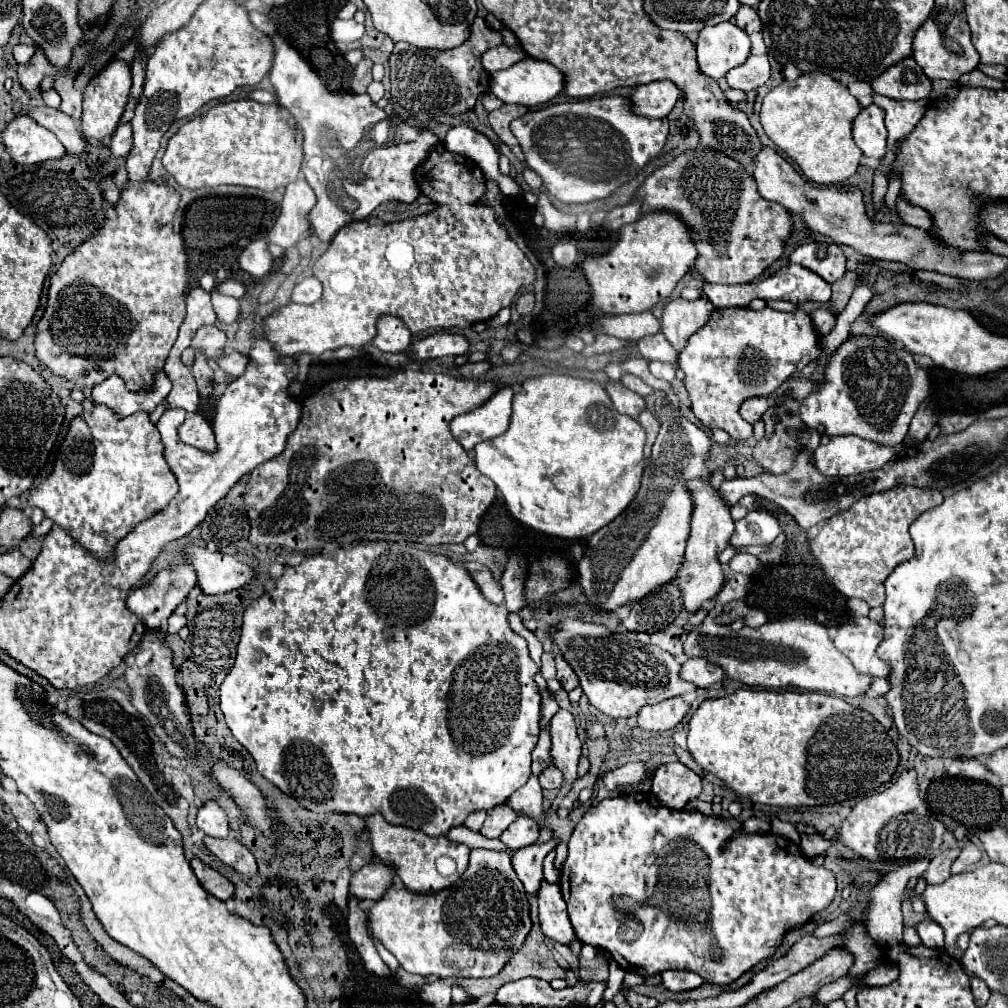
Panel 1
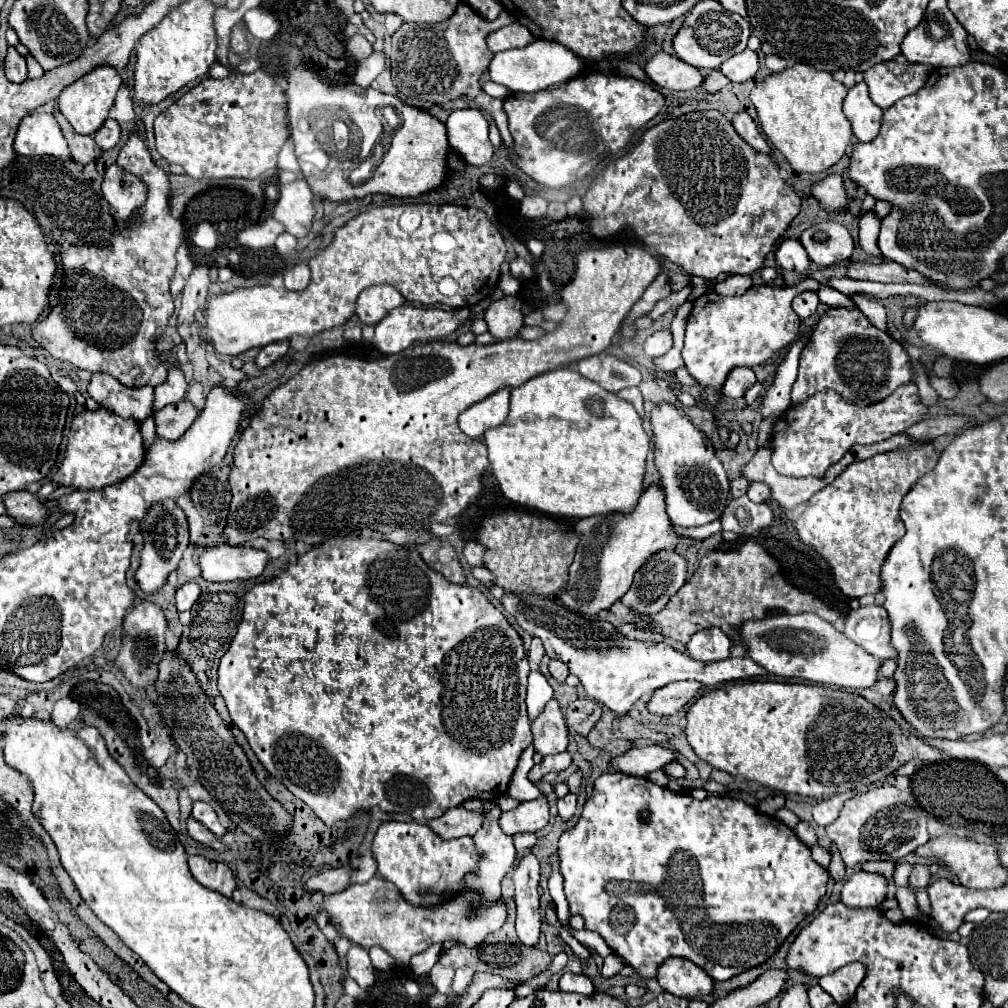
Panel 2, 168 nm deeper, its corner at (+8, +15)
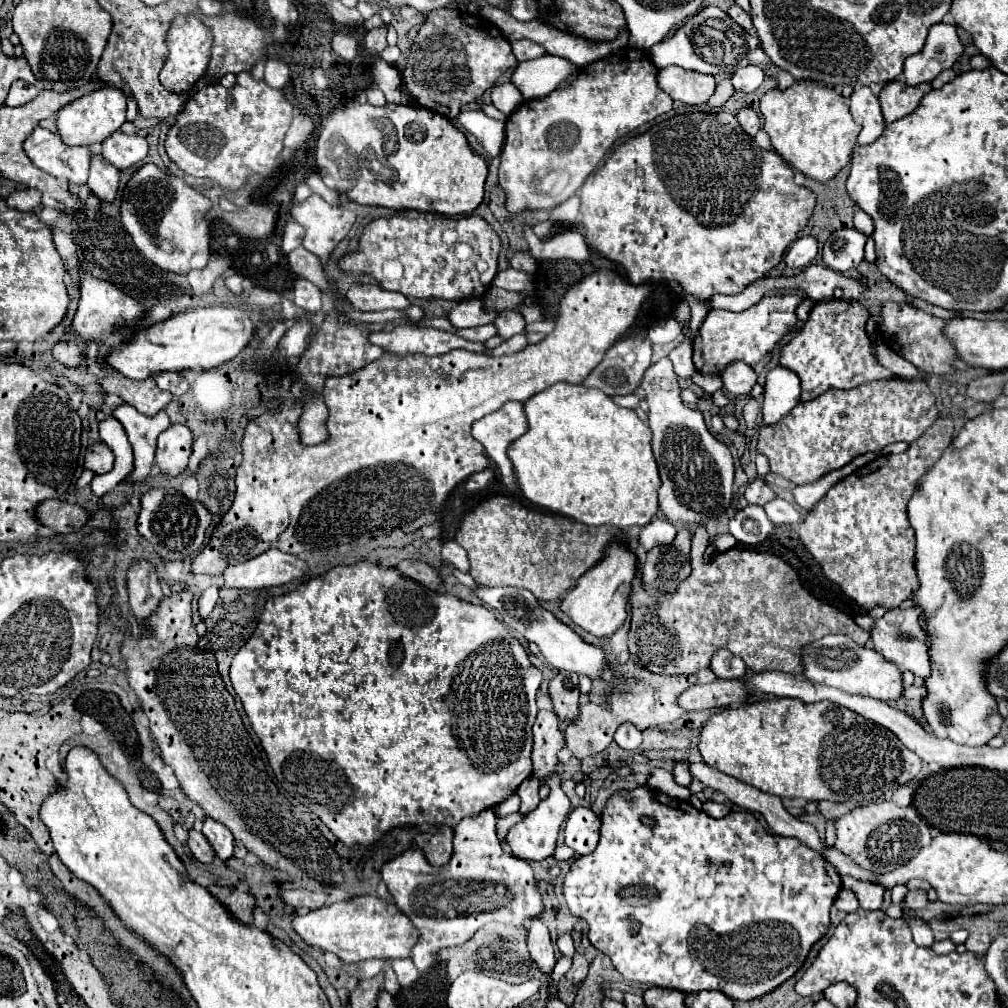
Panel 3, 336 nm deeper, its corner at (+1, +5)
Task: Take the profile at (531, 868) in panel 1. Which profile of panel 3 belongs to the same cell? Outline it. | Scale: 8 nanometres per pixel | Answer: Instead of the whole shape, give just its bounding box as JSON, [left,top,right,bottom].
[527,918,557,996]

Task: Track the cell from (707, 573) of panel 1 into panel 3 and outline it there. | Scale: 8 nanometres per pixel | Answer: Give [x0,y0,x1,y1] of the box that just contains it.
[639,358,733,526]

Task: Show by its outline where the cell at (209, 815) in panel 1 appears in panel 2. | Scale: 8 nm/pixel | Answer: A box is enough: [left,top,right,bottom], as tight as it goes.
[192,802,224,838]

